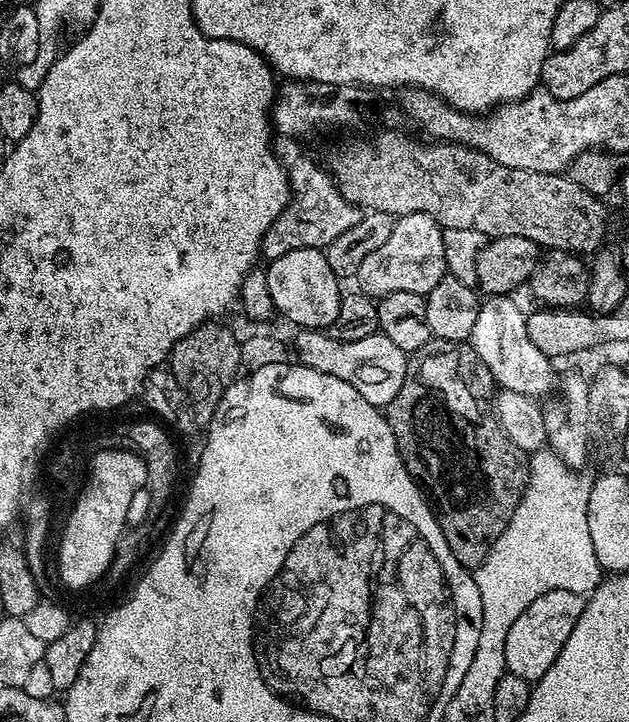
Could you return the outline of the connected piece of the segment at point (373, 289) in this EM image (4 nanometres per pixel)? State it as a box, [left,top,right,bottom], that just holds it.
[354,214,450,298]

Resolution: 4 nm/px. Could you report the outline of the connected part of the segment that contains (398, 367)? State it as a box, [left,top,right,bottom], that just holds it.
[294,330,410,406]

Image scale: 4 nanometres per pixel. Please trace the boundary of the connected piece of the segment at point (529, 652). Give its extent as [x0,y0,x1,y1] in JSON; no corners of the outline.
[506,590,587,682]

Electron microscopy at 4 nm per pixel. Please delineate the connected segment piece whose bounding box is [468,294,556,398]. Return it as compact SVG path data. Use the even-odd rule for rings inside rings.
M506 294L488 296L481 303L468 342L479 358L477 361L490 370L500 388L541 398L551 390L556 370L553 361L531 344L527 332L527 315L512 299L514 298Z

